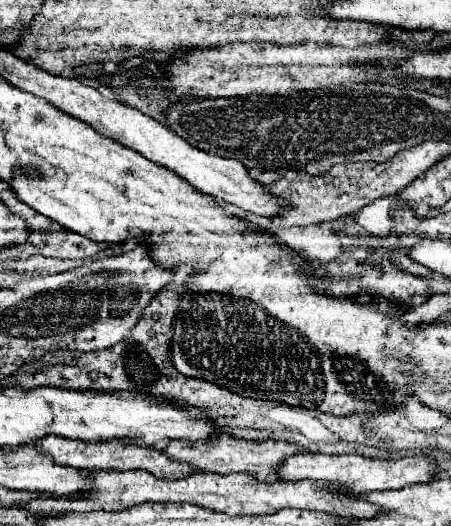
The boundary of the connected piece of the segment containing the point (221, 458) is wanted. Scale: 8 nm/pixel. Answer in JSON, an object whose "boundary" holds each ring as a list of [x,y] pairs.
{"boundary":[[[219,434],[219,436],[213,436],[211,440],[203,440],[203,442],[179,442],[179,440],[173,440],[161,452],[165,452],[171,460],[189,464],[193,470],[213,472],[213,474],[245,472],[245,474],[253,474],[259,482],[275,482],[277,480],[277,476],[275,476],[277,464],[281,464],[287,456],[299,454],[299,452],[305,452],[305,450],[301,446],[287,444],[287,442],[273,442],[273,440],[249,442],[249,440],[233,438],[229,434]]]}

